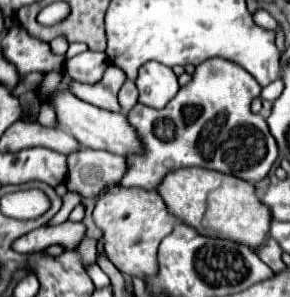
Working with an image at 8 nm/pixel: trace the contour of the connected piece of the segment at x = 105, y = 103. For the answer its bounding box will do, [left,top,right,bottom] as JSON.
[70,66,124,112]

